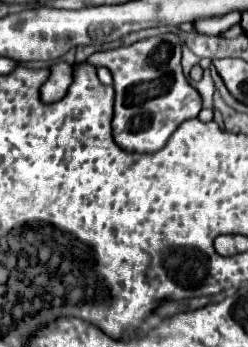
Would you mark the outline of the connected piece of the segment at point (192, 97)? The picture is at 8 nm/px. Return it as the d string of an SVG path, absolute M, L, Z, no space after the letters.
M162 34L162 36L152 36L152 38L144 38L138 40L130 46L120 46L114 50L106 50L106 52L94 52L92 56L88 56L88 64L92 66L104 66L112 72L112 86L116 92L114 98L114 118L112 118L112 136L114 142L126 150L126 152L158 152L170 138L170 134L188 118L196 118L198 112L202 110L202 98L200 94L188 84L188 80L182 74L180 68L180 52L182 46L182 38L174 36L174 34Z

